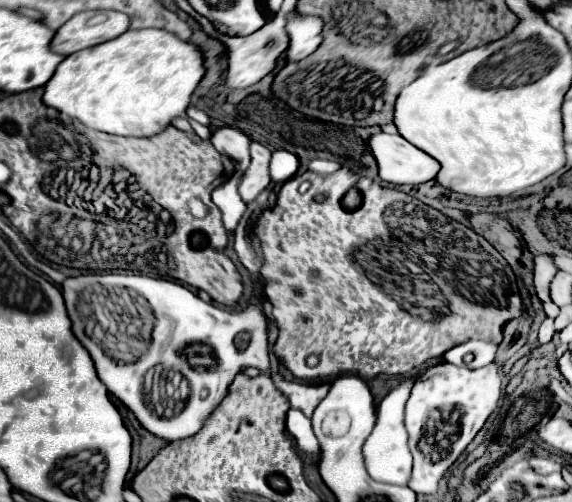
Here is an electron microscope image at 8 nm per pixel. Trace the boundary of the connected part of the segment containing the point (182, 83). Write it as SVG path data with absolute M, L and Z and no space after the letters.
M142 28L142 30L126 30L120 36L102 42L102 46L92 46L80 50L76 54L66 56L50 82L44 84L42 102L48 108L54 108L62 114L68 114L82 122L84 126L108 134L120 136L154 136L170 126L174 116L186 116L186 108L190 104L190 96L198 82L204 76L204 60L202 52L190 44L182 42L178 36L158 30L158 28Z

